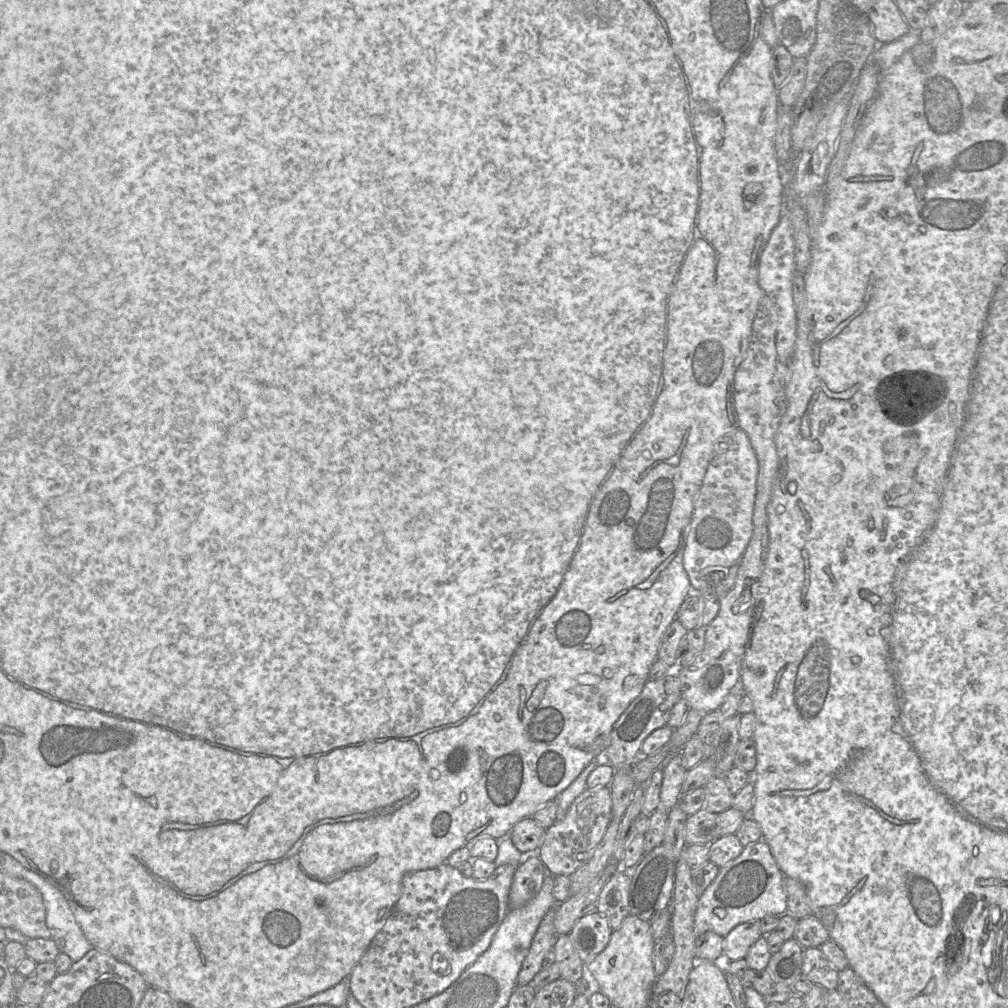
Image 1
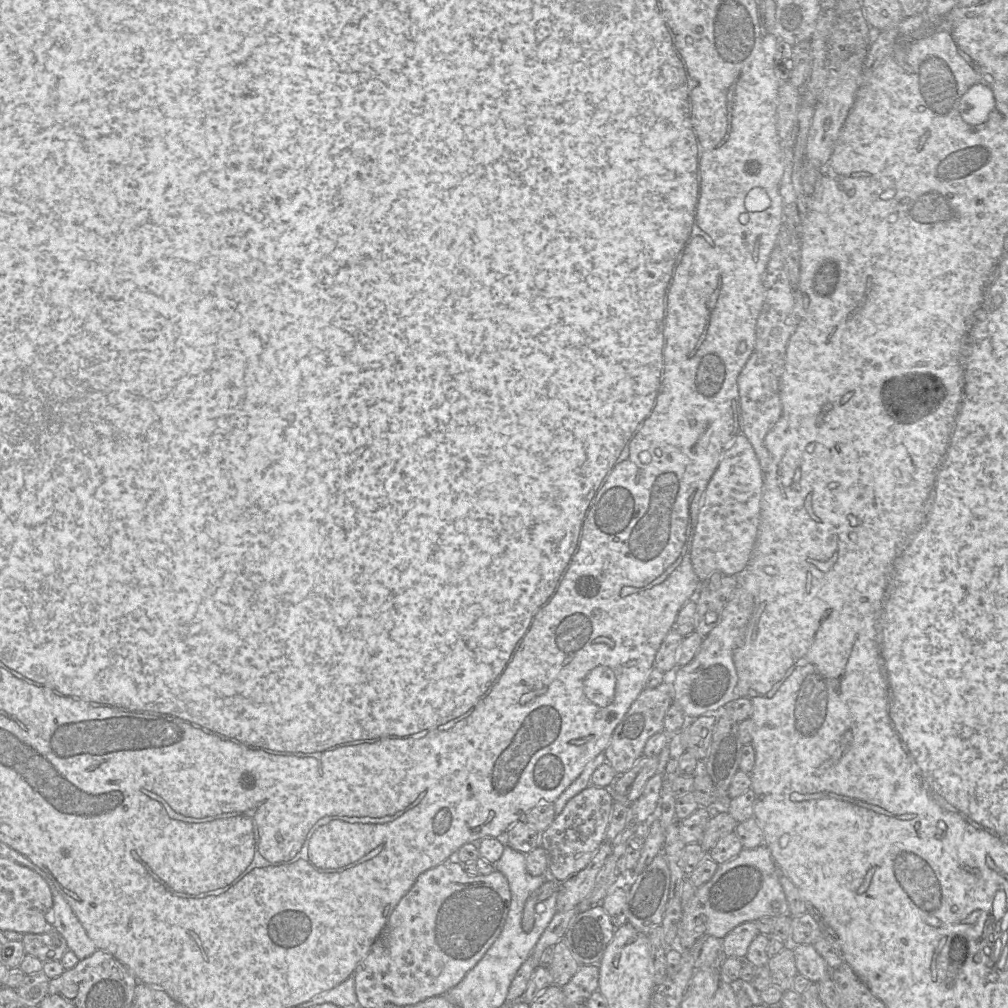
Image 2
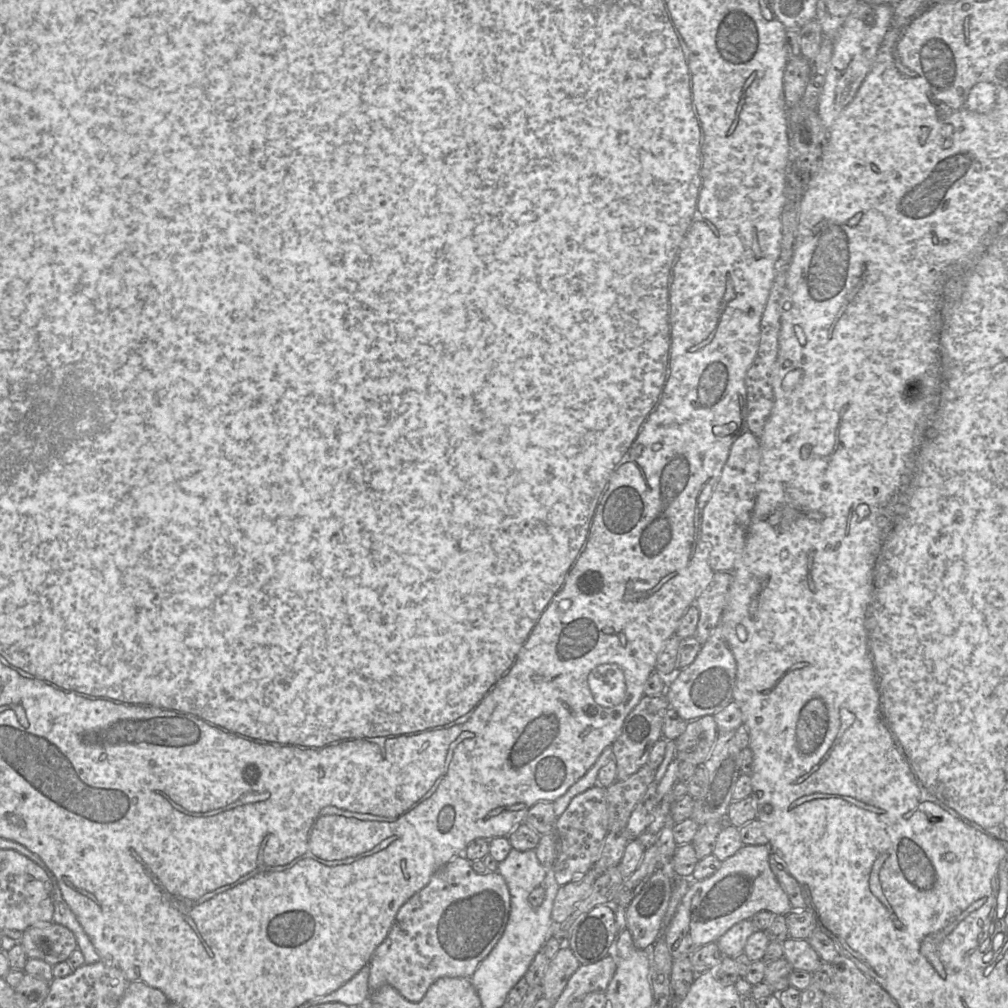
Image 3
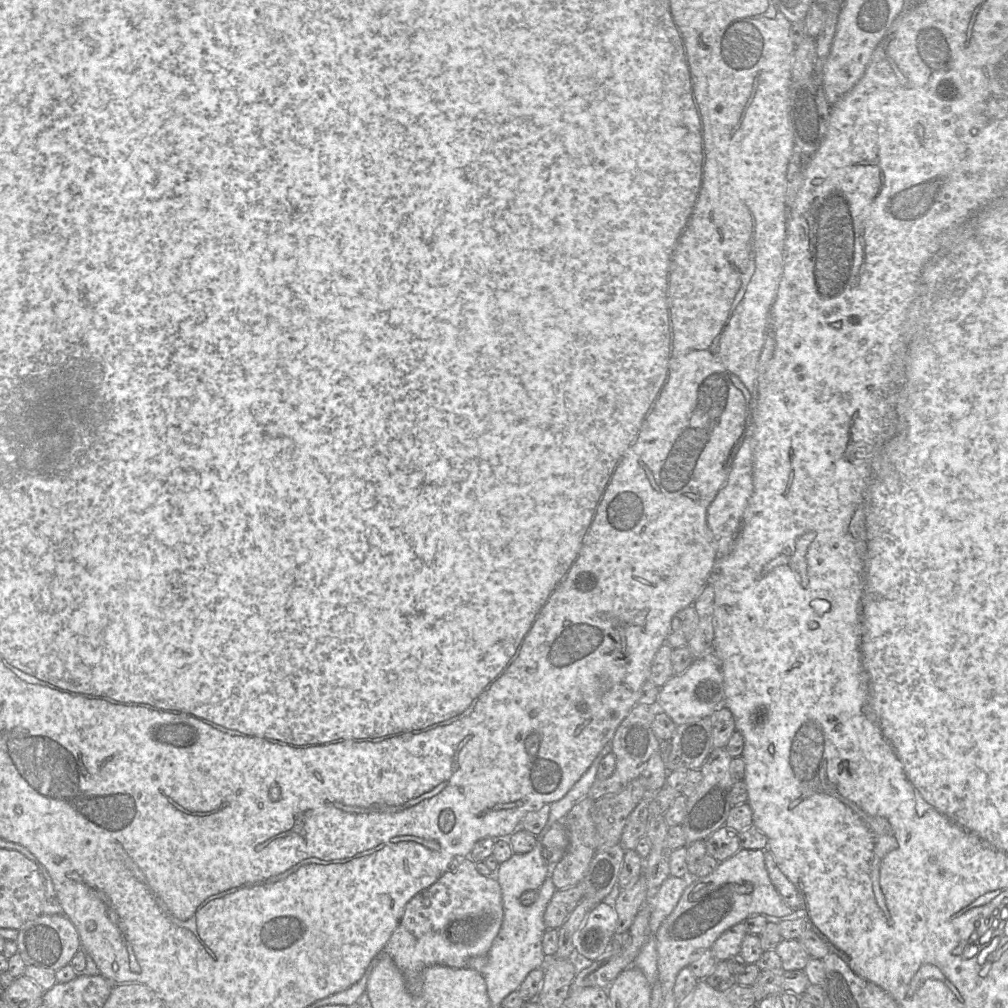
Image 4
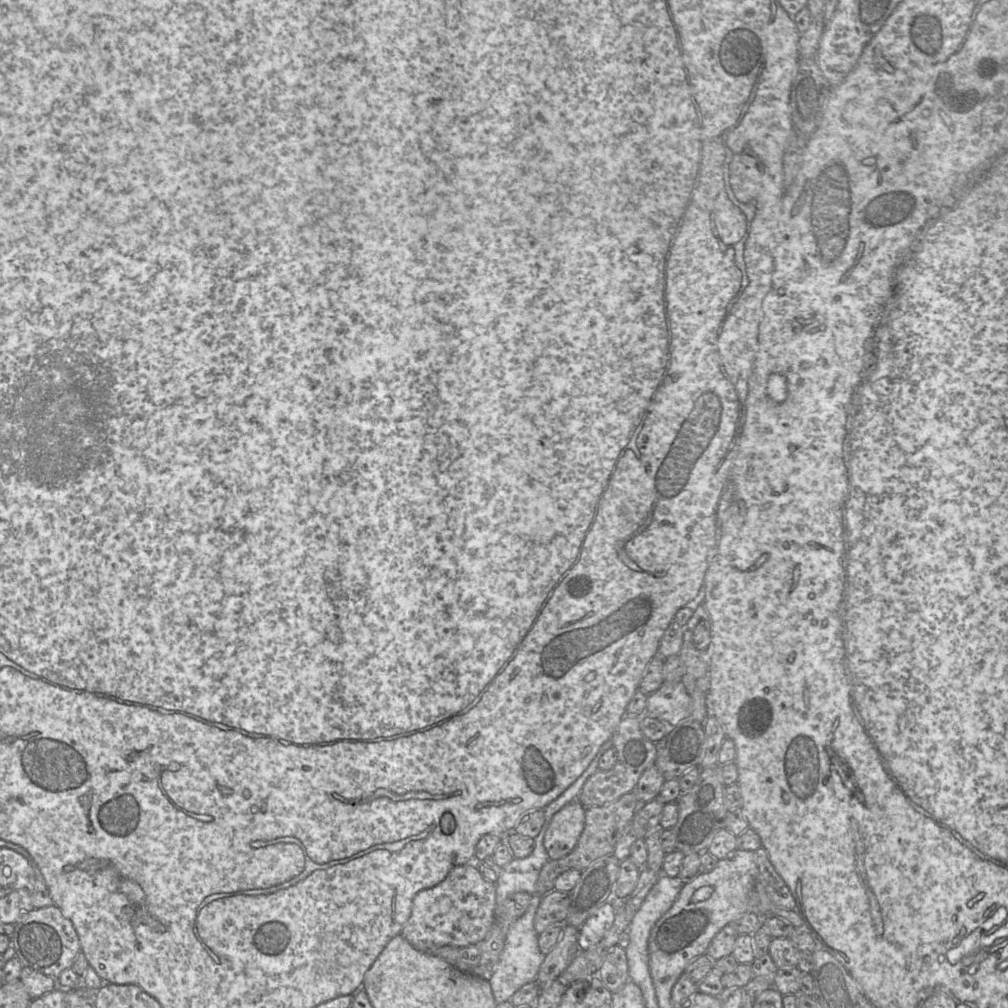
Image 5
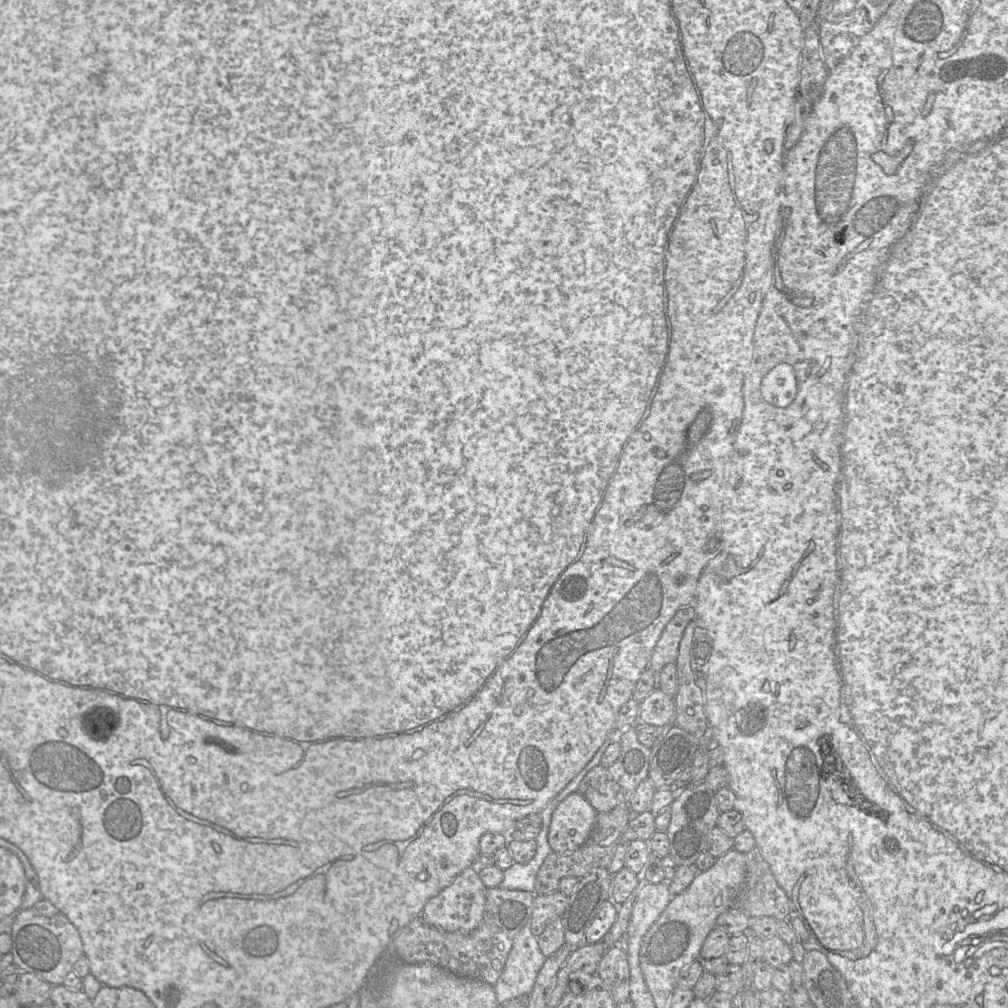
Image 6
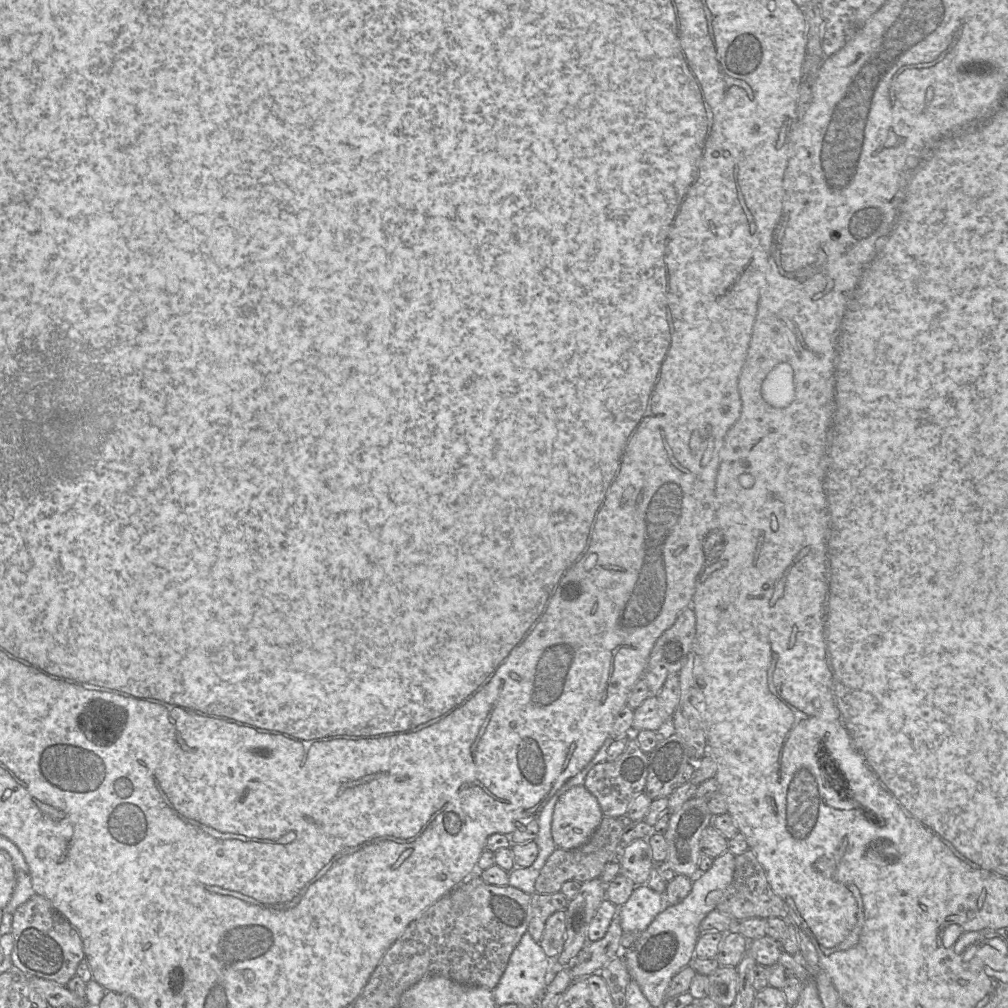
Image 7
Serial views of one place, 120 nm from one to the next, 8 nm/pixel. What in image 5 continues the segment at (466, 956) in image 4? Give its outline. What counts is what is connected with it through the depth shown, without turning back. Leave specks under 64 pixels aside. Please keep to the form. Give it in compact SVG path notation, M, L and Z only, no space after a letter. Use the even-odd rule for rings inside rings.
M473 865L457 866L441 883L415 895L411 915L400 934L420 952L441 946L468 947L490 931L495 908L495 884L484 879Z

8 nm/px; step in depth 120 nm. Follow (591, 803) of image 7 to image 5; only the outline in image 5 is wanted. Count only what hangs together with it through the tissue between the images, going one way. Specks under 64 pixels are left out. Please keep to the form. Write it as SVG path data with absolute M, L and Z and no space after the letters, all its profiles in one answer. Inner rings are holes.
M575 800L556 812L544 836L544 846L550 860L569 854L577 845L585 826L586 808Z

